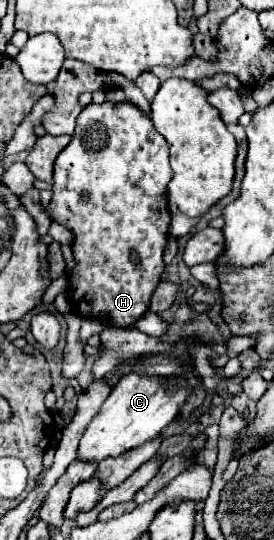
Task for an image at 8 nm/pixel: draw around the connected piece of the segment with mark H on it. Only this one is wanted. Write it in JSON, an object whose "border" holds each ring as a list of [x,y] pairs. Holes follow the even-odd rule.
{"border":[[[102,102],[88,104],[78,120],[72,142],[60,152],[54,164],[54,196],[46,212],[54,222],[66,224],[74,230],[74,258],[78,262],[74,274],[70,276],[70,302],[72,310],[84,312],[80,316],[108,318],[114,326],[130,328],[134,326],[144,312],[150,308],[152,292],[160,284],[164,272],[162,250],[168,238],[168,198],[166,186],[172,178],[172,168],[168,162],[166,138],[154,128],[154,122],[132,102]],[[80,192],[90,192],[90,200],[82,202]],[[130,250],[136,250],[140,256],[140,266],[134,266],[130,260]]]}

